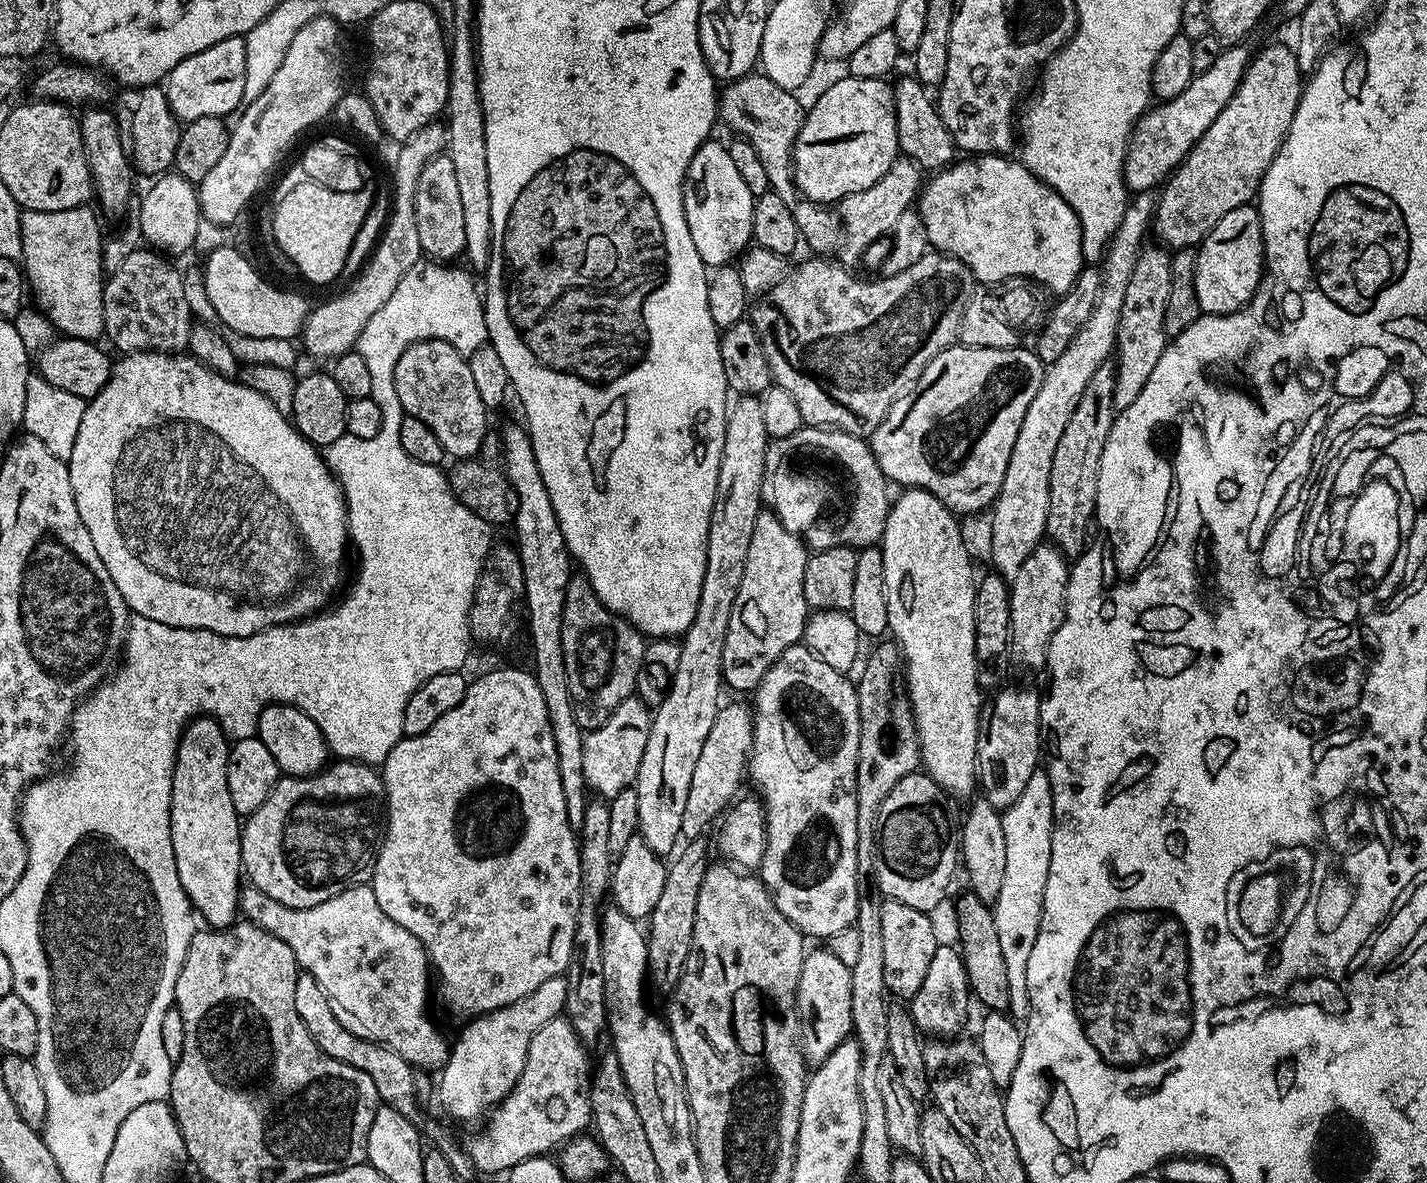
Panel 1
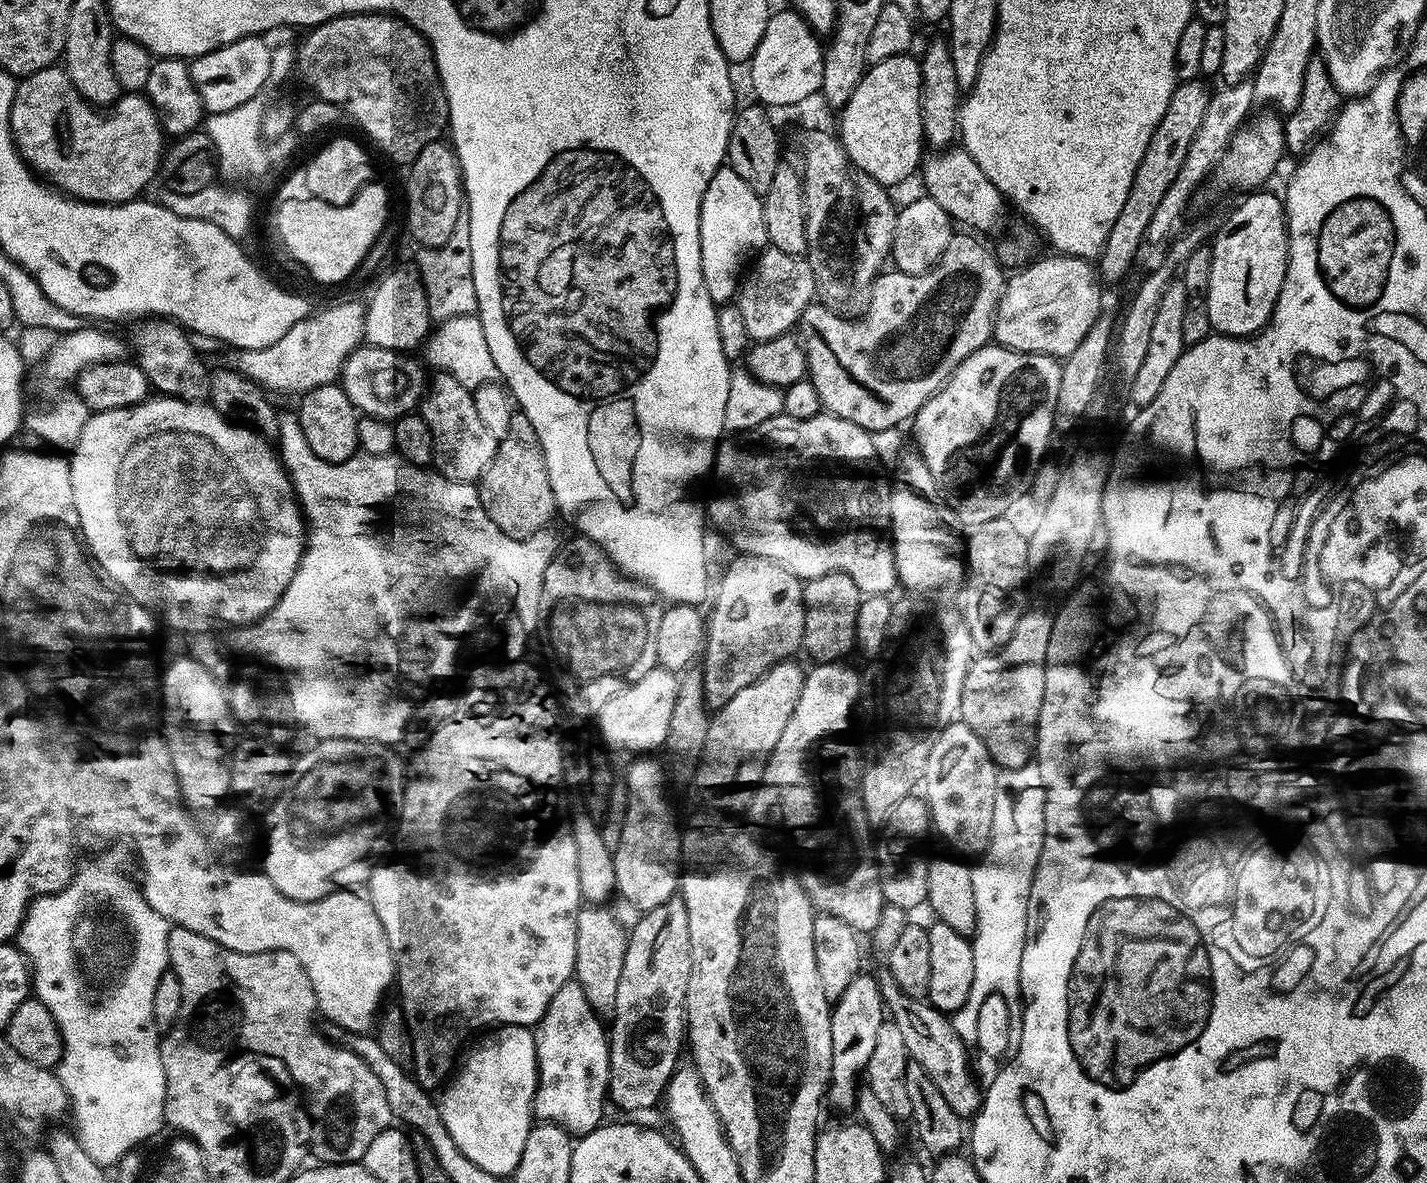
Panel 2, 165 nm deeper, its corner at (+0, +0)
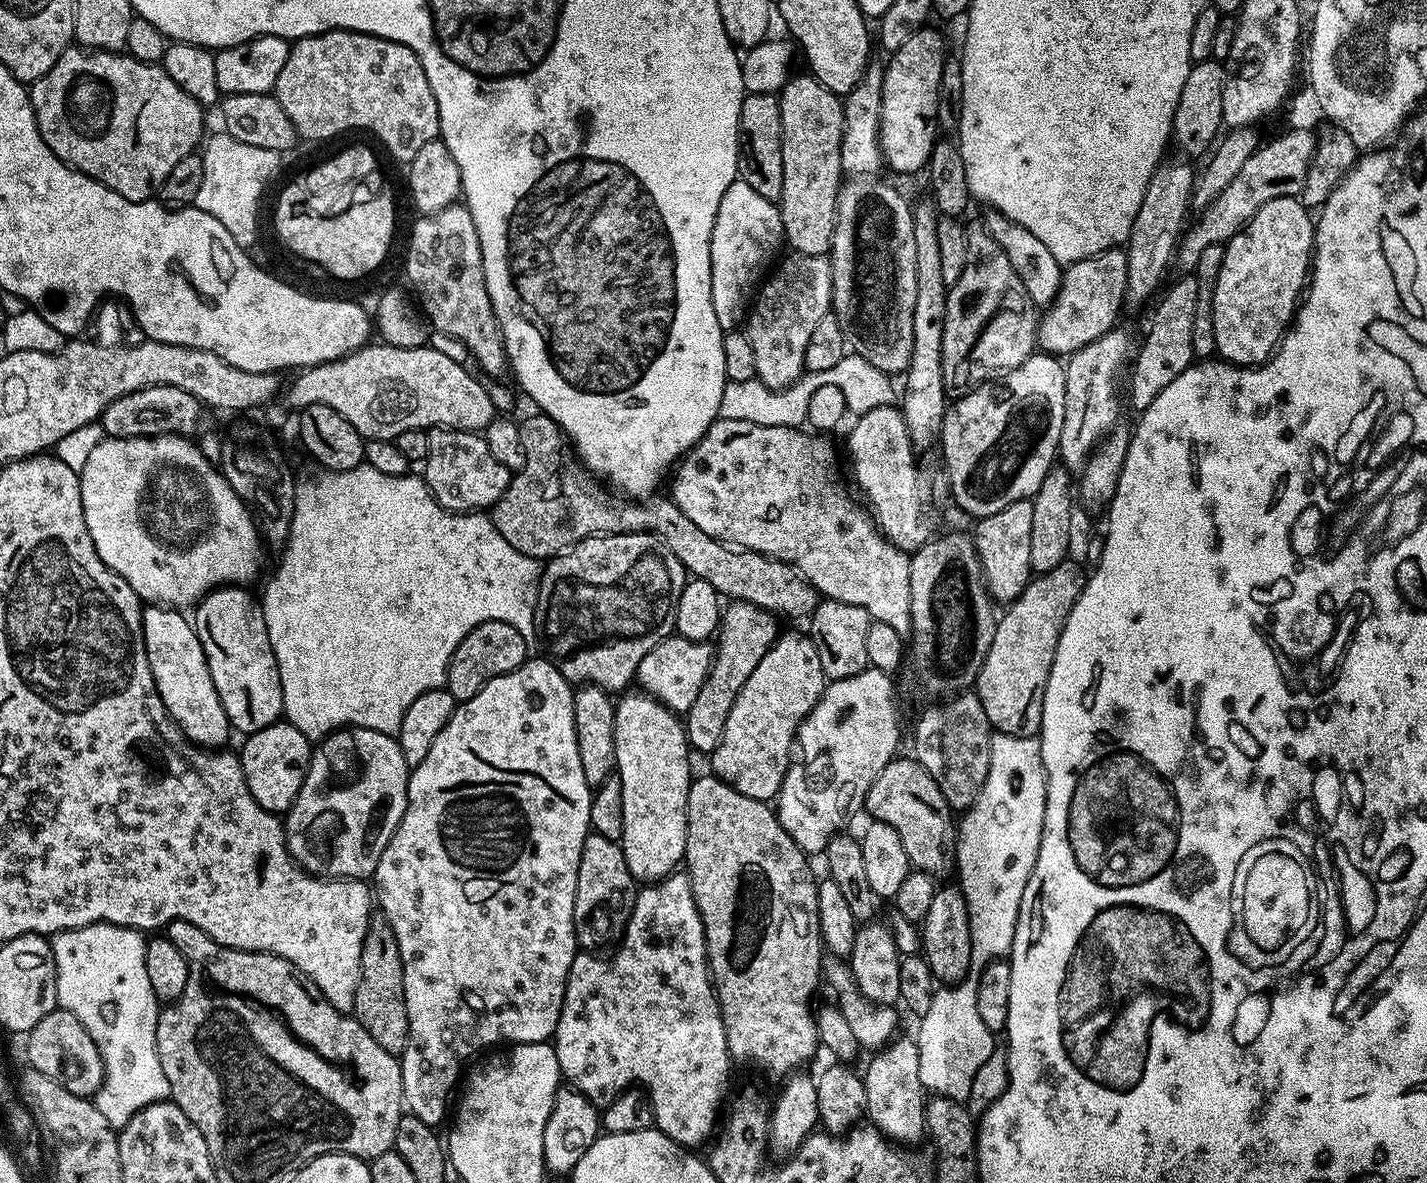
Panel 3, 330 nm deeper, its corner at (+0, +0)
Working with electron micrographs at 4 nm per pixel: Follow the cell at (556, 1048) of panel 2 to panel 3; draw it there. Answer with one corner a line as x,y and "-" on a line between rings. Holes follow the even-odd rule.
677,870
670,876
665,876
659,882
649,883
641,887
636,893
636,902
632,906
632,913
628,925
623,928
620,949
613,954
612,960
599,960
596,954
577,954
568,971
566,994
562,1002
562,1010
558,1018
554,1047
558,1054
560,1075
571,1087
581,1092
590,1103
597,1106
607,1106
620,1095
621,1092
639,1085
646,1093
652,1104
652,1115
655,1127
665,1132
676,1144
689,1150
699,1149
699,1144
707,1145
713,1139
718,1128
716,1115
720,1112
720,1103
724,1100
724,1087
728,1084
728,1043
726,1032
720,1014
720,1004
716,1000
716,990
712,986
712,974
708,970
708,951
704,941
704,923
696,900
692,896
692,883
688,880
687,871

